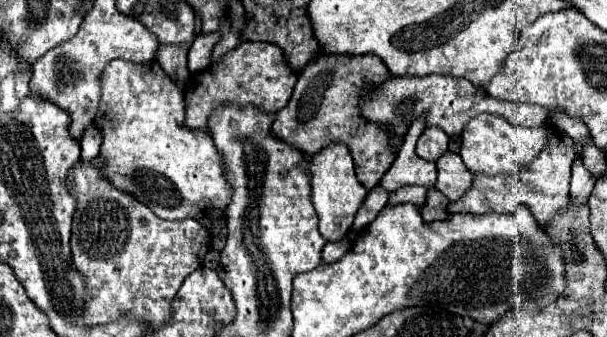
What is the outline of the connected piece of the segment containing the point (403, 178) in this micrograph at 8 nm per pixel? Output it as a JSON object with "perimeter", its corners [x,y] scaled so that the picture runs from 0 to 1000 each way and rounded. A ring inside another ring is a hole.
{"perimeter":[[[685,356],[682,374],[675,374],[672,404],[666,409],[666,427],[656,451],[656,469],[646,481],[643,504],[623,540],[626,558],[633,558],[636,570],[649,570],[649,564],[656,564],[662,552],[675,552],[675,546],[715,552],[718,516],[722,516],[718,487],[695,475],[682,445],[685,415],[695,392],[699,392],[699,368],[695,368],[695,356]]]}

